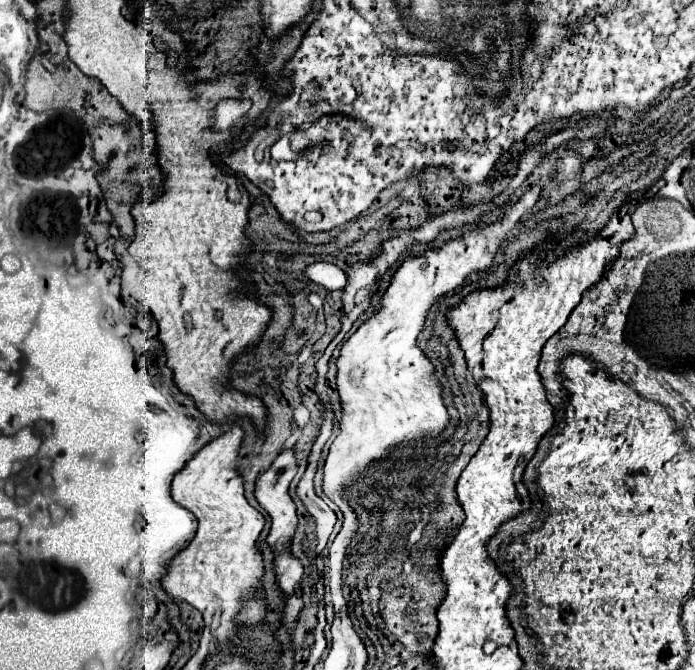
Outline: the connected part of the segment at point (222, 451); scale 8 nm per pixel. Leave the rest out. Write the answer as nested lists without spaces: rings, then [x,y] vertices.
[[[234,426],[230,432],[220,436],[218,440],[212,440],[208,446],[204,446],[176,476],[172,482],[172,496],[178,504],[194,512],[198,518],[198,530],[194,540],[172,560],[168,574],[162,580],[162,586],[168,596],[172,598],[184,598],[194,608],[198,608],[204,614],[204,622],[214,630],[216,640],[220,642],[220,650],[234,644],[242,630],[256,630],[266,626],[266,610],[268,602],[264,596],[262,580],[264,580],[264,560],[262,552],[258,550],[258,538],[264,530],[264,516],[252,508],[244,496],[242,478],[236,472],[236,456],[242,442],[242,430]]]

